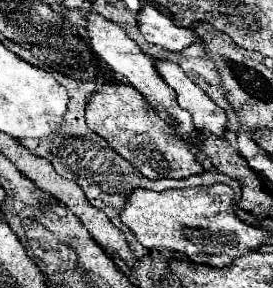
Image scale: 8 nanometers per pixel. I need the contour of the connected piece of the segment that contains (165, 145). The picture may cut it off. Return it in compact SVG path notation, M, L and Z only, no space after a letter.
M116 81L104 83L102 91L94 93L86 105L86 123L148 179L186 179L204 173L200 157L194 155L182 139L176 139L172 129L156 119L154 111L148 111L148 105L138 97L138 91L134 91L132 85L120 85Z

